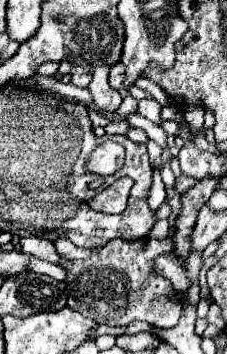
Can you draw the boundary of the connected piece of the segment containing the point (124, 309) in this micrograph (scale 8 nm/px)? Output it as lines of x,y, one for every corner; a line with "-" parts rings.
30,236
20,238
20,246
26,254
32,254
40,260
50,260
52,264
58,264
66,270
66,306
82,312
84,316
90,316
92,320
98,320
98,324
108,326
128,326
130,322
150,322
156,328
175,327
182,314
182,304
178,294
172,290
172,284
168,278
154,272
154,260
160,254
172,252
170,240
122,240
114,238
110,240
98,254
86,258
86,260
72,260
62,264
54,244
46,238

